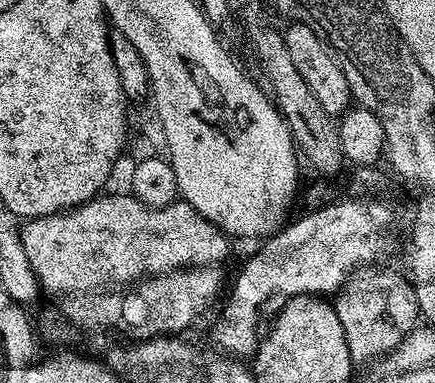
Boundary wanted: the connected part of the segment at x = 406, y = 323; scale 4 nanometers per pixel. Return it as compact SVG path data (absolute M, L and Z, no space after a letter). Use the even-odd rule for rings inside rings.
M377 269L354 271L335 295L339 325L343 325L347 349L357 365L367 362L368 359L377 361L388 355L419 323L417 298L412 282L406 276L404 279L397 271L373 270Z

